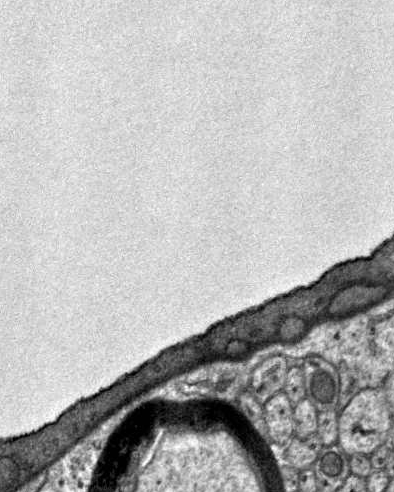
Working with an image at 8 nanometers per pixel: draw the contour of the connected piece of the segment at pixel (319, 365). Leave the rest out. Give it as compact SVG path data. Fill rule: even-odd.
M308 356L301 365L306 397L318 412L336 410L339 376L335 367L319 356Z

